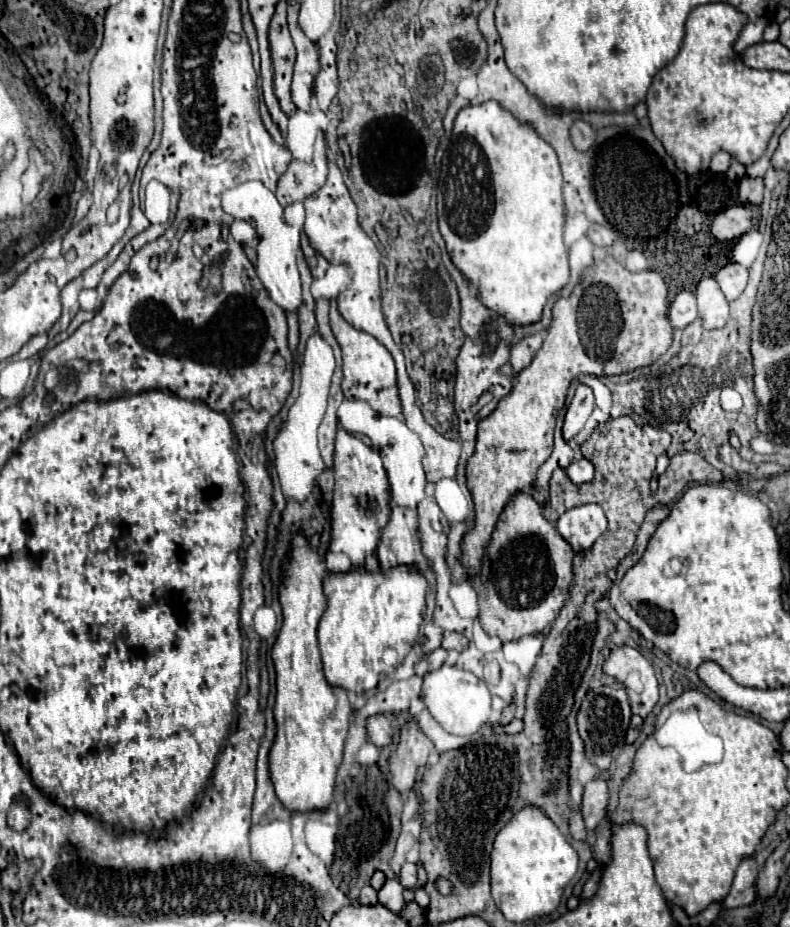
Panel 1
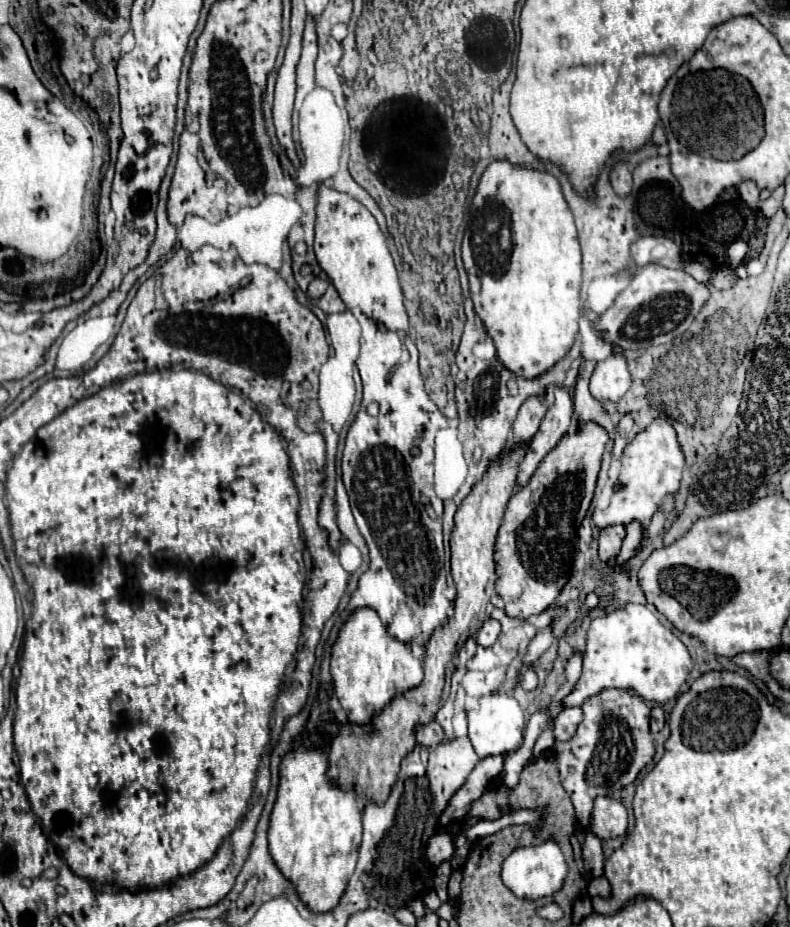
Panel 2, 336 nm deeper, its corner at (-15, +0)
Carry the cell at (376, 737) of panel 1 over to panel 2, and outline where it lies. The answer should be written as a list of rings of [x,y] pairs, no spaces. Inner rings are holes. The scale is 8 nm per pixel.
[[[434,720],[420,726],[420,730],[416,732],[416,742],[420,746],[438,746],[442,740],[444,740],[444,732],[442,732],[440,724]]]

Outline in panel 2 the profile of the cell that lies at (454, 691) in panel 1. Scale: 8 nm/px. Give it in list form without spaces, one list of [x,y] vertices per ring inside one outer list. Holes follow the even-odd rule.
[[[486,694],[480,698],[476,710],[468,712],[468,738],[480,758],[492,754],[508,754],[520,748],[522,744],[522,730],[524,730],[524,712],[516,698],[508,694]]]

